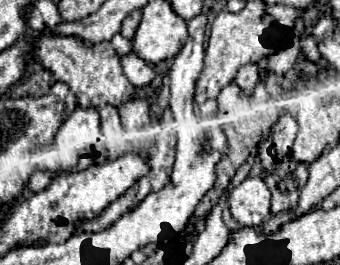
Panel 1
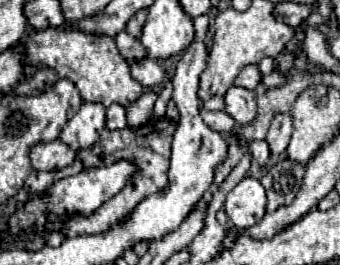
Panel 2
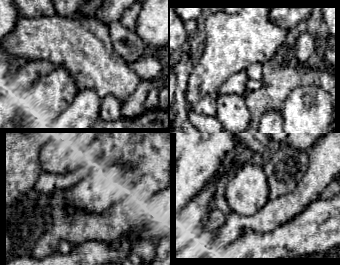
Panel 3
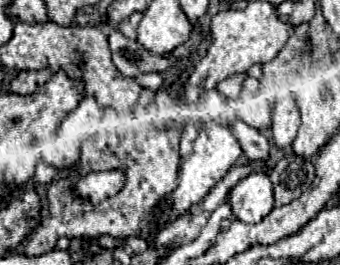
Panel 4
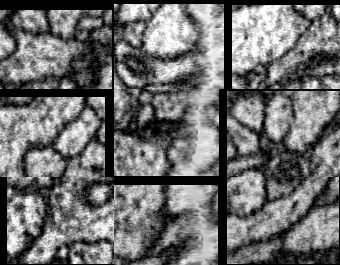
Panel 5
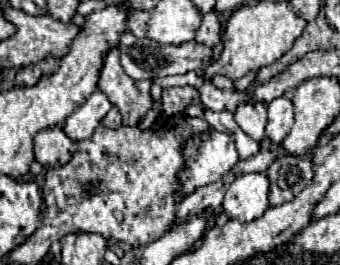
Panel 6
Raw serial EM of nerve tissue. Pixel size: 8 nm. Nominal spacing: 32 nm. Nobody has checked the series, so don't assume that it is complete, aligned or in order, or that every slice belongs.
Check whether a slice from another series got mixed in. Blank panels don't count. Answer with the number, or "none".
none

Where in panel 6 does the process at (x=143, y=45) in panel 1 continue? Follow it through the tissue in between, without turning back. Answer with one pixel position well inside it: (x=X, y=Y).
(x=175, y=21)

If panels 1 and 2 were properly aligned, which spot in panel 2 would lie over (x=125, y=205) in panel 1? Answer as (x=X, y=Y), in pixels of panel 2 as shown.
(x=120, y=206)

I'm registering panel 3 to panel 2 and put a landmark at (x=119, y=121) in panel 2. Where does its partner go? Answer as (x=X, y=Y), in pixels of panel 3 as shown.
(x=113, y=113)

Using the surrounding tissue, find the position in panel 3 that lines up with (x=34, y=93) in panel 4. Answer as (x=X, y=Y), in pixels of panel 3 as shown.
(x=34, y=83)

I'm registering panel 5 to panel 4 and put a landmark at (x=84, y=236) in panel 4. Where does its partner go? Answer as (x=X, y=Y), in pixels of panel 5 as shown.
(x=84, y=244)

